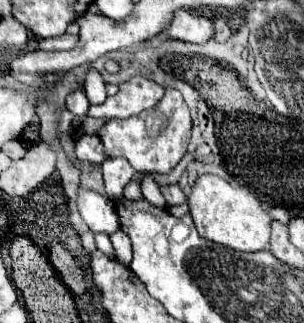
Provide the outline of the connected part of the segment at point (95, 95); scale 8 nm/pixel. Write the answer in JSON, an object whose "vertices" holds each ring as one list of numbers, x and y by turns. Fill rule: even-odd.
{"vertices":[[90,70,85,79,85,93,91,104,102,104,106,100,106,86,98,70]]}

